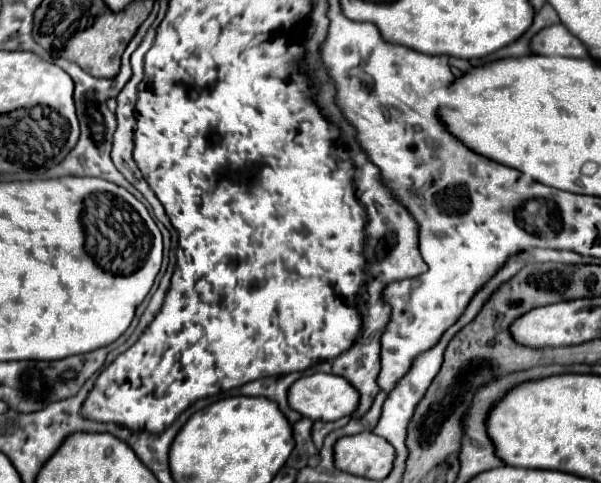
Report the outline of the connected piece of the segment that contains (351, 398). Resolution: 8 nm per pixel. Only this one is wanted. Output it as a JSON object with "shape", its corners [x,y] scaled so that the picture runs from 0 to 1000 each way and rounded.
{"shape":[[[521,772],[511,781],[494,785],[481,801],[481,839],[504,863],[514,863],[517,872],[561,872],[567,863],[577,863],[594,847],[597,814],[571,785],[561,776],[544,776],[544,772]]]}

